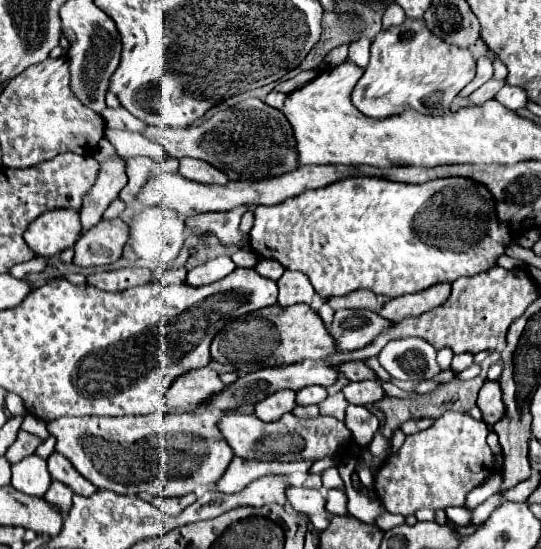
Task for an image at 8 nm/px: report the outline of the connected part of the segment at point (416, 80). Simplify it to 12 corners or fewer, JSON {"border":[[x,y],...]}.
{"border":[[423,20],[377,34],[351,102],[443,116],[475,76]]}

